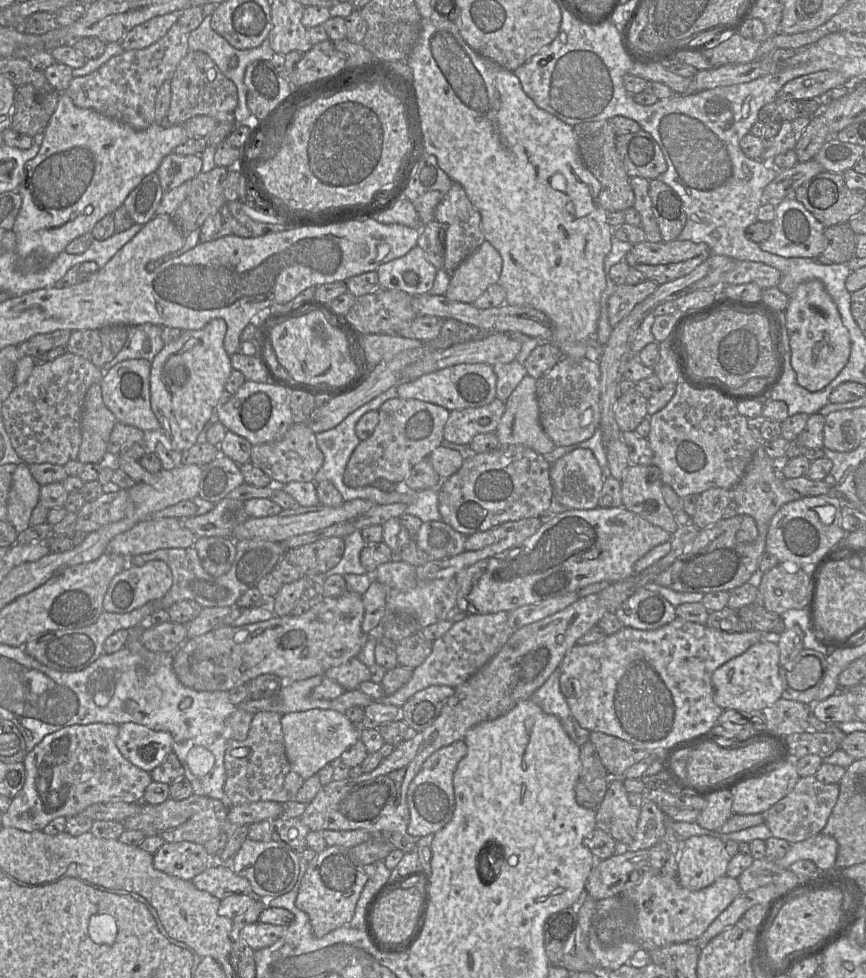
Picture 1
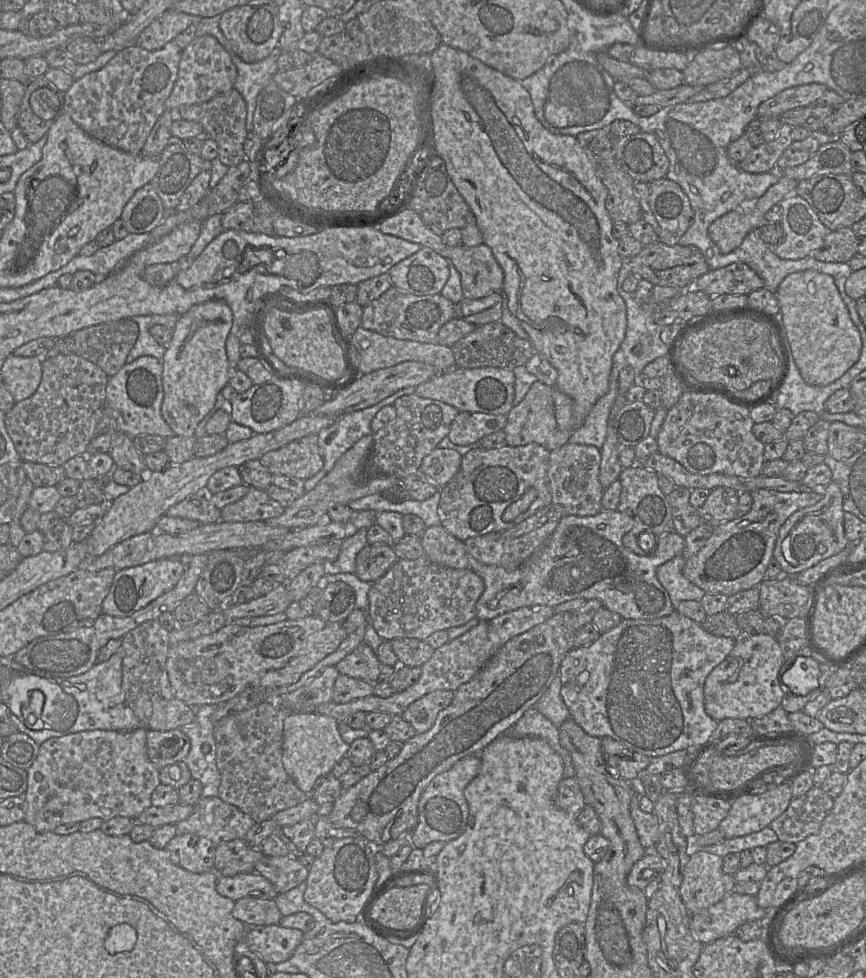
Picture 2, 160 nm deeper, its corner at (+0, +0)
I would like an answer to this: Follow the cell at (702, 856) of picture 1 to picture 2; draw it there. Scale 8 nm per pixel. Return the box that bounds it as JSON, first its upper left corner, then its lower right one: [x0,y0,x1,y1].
[680,849,736,915]

